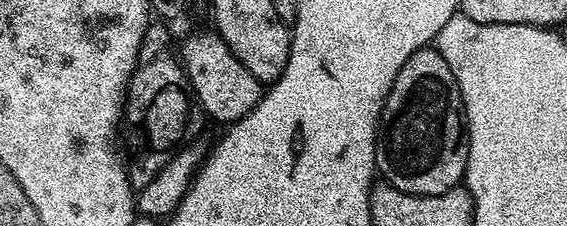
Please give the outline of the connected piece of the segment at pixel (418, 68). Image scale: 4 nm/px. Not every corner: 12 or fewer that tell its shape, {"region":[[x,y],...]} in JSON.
{"region":[[438,48],[401,67],[379,122],[386,184],[422,197],[467,172],[461,91]]}

